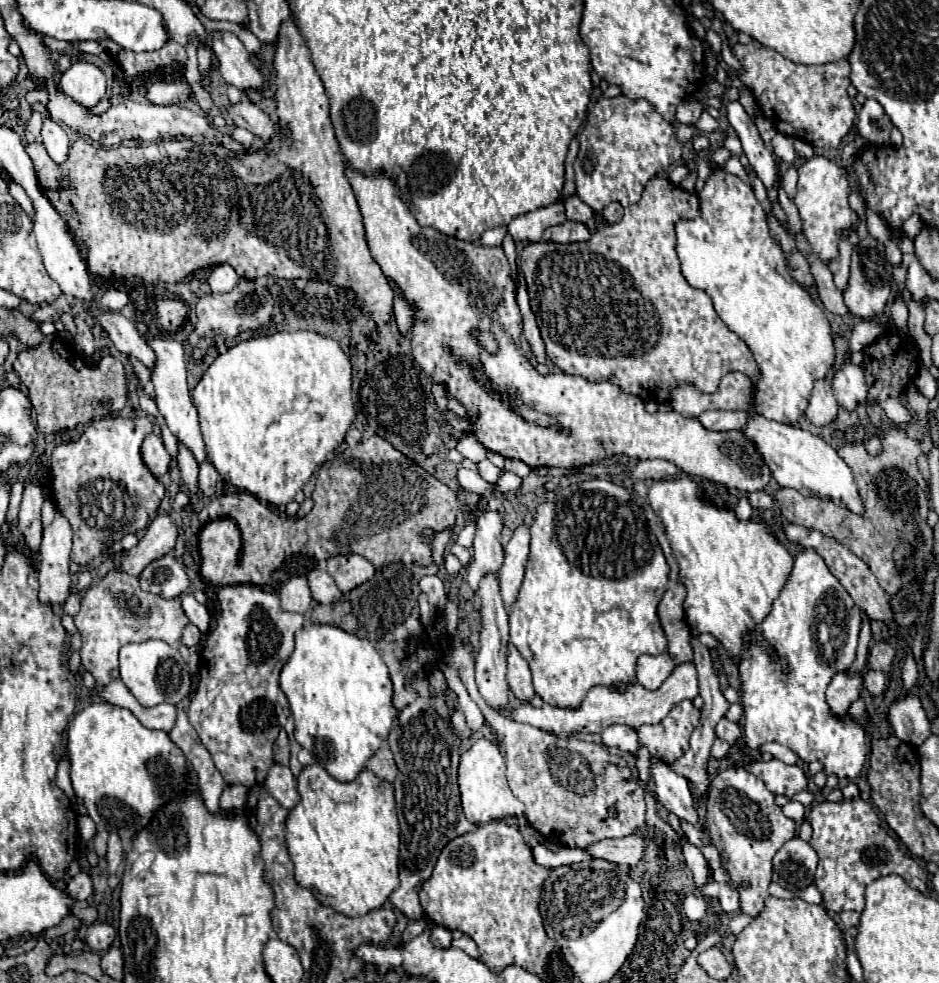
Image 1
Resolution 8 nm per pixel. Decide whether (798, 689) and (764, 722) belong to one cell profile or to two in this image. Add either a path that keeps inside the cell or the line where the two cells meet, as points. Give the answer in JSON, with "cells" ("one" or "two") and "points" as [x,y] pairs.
{"cells":"one","points":[[791,698],[766,717]]}

